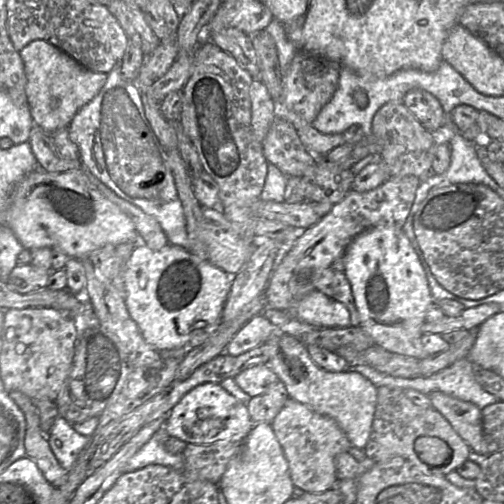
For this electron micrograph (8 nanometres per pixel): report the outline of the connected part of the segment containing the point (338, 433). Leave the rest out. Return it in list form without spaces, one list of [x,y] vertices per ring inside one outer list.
[[[289,398],[270,425],[283,449],[296,489],[309,493],[333,489],[336,483],[335,458],[353,447],[336,421]]]

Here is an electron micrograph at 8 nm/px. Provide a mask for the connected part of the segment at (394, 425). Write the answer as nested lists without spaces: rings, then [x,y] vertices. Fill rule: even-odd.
[[[389,386],[377,388],[377,402],[371,433],[363,450],[365,455],[374,462],[387,461],[400,456],[410,461],[423,473],[442,477],[463,464],[471,451],[467,443],[435,408],[417,406],[404,395],[404,390]],[[421,436],[437,437],[445,441],[451,449],[449,460],[435,467],[423,463],[414,451],[414,443]]]

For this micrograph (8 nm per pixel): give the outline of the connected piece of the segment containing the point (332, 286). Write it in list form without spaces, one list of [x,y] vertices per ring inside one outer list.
[[[324,269],[315,284],[315,290],[345,305],[350,313],[350,326],[359,326],[359,314],[354,302],[351,285],[344,272]]]

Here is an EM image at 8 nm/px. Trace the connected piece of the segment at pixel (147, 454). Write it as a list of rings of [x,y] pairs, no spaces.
[[[162,425],[127,463],[125,472],[134,472],[149,465],[162,465],[182,470],[184,458],[182,453],[171,453],[165,448],[165,442],[170,438]]]

